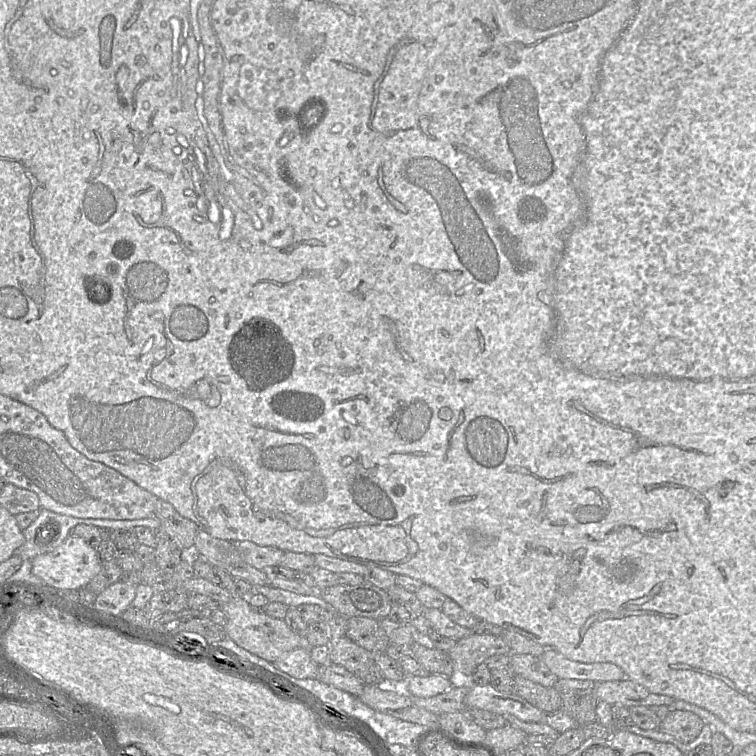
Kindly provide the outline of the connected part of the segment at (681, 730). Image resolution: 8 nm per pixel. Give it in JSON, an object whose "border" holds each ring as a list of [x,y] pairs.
{"border":[[[670,710],[658,729],[666,734],[670,734],[682,743],[688,743],[700,734],[704,725],[704,721],[693,712]]]}

